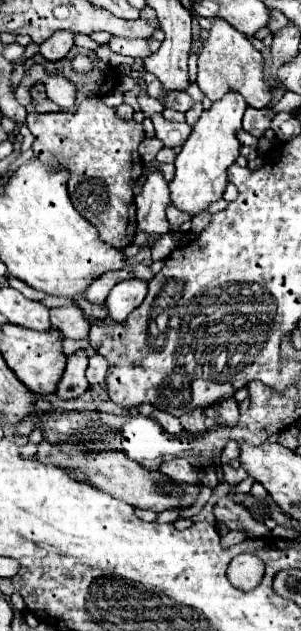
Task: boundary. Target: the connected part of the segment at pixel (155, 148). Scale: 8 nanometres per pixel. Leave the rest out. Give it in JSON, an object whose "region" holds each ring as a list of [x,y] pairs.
{"region":[[[152,137],[152,139],[144,139],[142,143],[140,143],[140,147],[138,147],[138,151],[140,151],[140,155],[142,155],[142,159],[146,161],[146,163],[152,163],[154,159],[156,159],[156,153],[162,149],[164,145],[156,139],[156,137]]]}

